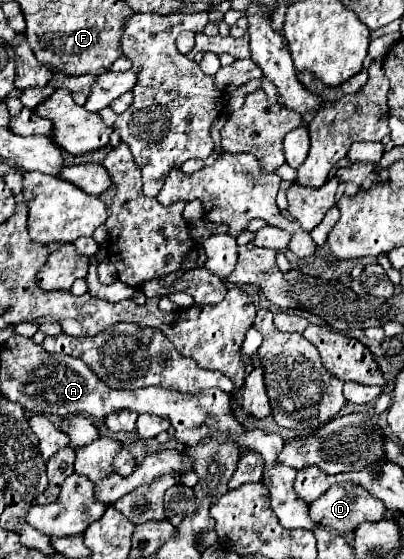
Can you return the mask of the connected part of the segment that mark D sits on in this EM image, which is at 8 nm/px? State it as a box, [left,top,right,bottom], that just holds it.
[308,481,386,533]

